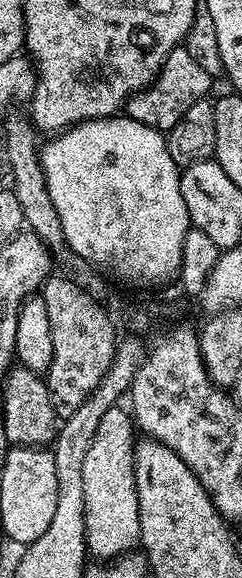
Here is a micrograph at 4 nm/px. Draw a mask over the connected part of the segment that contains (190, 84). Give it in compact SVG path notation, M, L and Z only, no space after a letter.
M184 46L176 47L172 50L172 54L168 54L168 58L153 84L142 92L135 92L126 101L125 115L144 126L155 128L158 132L169 133L170 128L176 126L176 122L180 122L180 118L184 118L184 113L190 107L196 106L196 102L205 100L211 95L209 93L210 84L212 84L212 78L208 74L208 70L203 70L196 63L196 58L192 58L192 54L188 54L188 50Z

